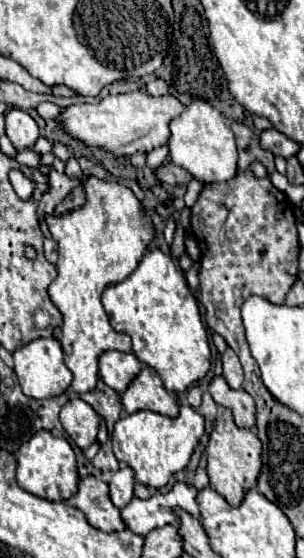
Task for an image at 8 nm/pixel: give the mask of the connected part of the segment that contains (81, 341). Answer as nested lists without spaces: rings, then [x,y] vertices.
[[[75,157],[65,161],[65,175],[79,179],[85,189],[85,203],[67,215],[47,215],[45,221],[53,239],[59,245],[57,279],[49,287],[51,301],[63,313],[63,353],[65,363],[73,373],[71,389],[85,393],[95,389],[99,379],[97,361],[107,349],[131,353],[131,339],[127,333],[117,333],[101,305],[101,295],[109,283],[127,279],[139,265],[147,245],[155,239],[155,227],[145,213],[141,201],[125,185],[95,175],[83,177],[83,169]]]

